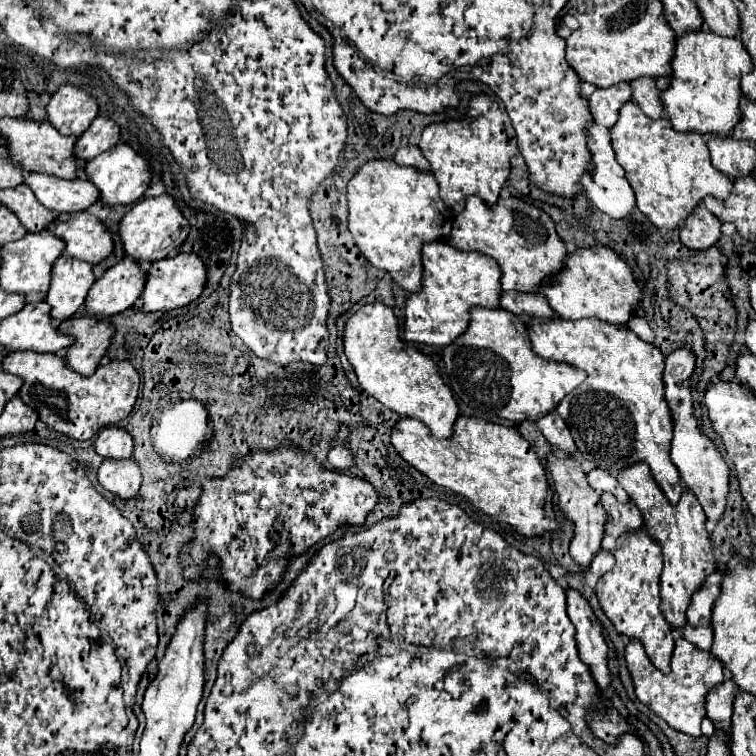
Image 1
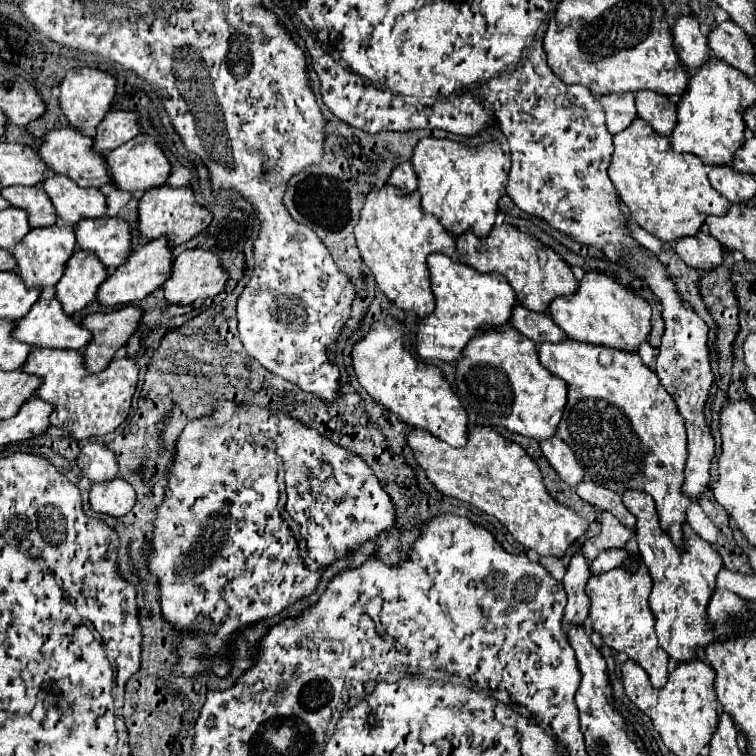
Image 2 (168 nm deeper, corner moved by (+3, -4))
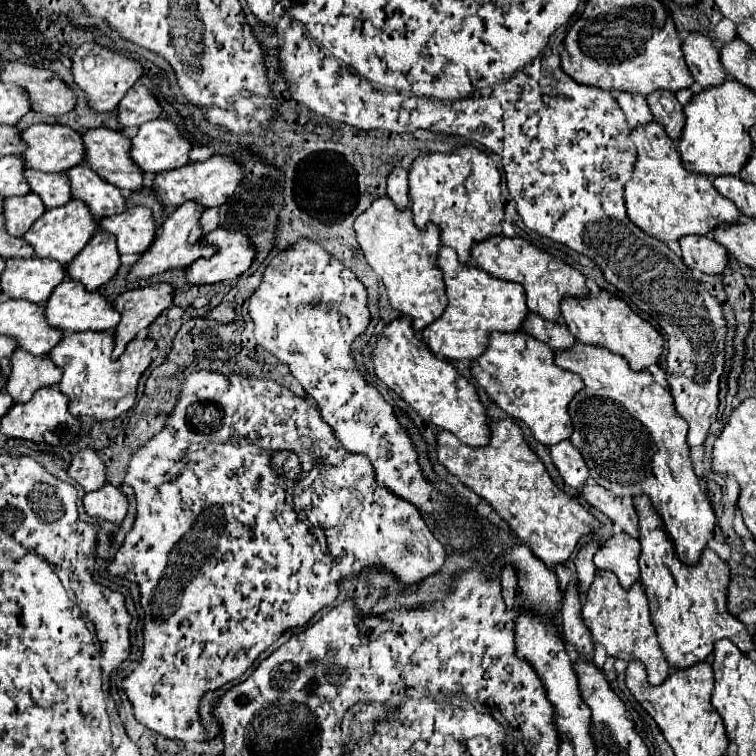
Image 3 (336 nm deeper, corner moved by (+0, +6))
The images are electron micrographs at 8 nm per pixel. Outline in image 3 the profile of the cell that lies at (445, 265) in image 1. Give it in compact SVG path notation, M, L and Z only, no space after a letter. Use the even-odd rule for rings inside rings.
M450 247L440 249L438 263L444 273L448 305L444 315L422 331L424 343L434 355L448 361L476 361L486 351L490 333L514 333L522 329L524 317L528 315L526 291L522 289L522 285L500 281L474 265L462 265L458 261L458 255Z

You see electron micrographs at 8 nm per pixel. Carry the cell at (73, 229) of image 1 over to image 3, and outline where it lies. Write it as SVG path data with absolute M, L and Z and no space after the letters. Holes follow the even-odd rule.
M132 207L120 215L106 217L100 227L118 239L118 251L122 255L142 255L156 237L156 225L148 207Z

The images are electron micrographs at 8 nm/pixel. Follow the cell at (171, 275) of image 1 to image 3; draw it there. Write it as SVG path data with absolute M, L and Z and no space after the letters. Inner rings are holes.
M218 227L204 237L204 243L216 245L218 251L210 259L198 259L188 267L186 277L192 285L232 281L240 277L256 257L252 239L242 231Z

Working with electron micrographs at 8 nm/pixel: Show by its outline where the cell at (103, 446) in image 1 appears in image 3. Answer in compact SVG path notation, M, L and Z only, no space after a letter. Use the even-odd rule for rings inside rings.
M84 449L80 453L76 453L76 457L72 459L70 467L68 467L68 475L82 485L82 489L86 493L90 491L98 491L104 483L106 483L106 475L104 475L104 463L98 457L96 451L92 449Z

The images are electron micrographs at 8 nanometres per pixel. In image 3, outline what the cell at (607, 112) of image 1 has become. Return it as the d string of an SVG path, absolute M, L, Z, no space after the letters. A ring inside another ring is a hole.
M620 93L616 97L620 109L624 111L626 115L626 121L632 129L636 129L638 125L646 125L652 121L652 113L648 109L648 103L642 95L636 95L636 93Z

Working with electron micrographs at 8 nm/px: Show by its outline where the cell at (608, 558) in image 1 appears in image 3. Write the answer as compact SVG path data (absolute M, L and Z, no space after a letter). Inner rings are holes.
M626 533L612 535L604 547L594 555L594 563L598 569L612 571L624 589L630 589L640 579L638 569L640 543Z

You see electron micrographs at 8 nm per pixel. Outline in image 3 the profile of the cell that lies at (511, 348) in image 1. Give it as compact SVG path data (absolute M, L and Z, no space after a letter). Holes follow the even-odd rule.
M522 331L492 333L490 345L482 357L472 363L472 377L484 387L488 397L510 417L524 421L534 439L546 447L564 441L574 431L568 415L568 403L582 389L582 379L554 365L550 347Z

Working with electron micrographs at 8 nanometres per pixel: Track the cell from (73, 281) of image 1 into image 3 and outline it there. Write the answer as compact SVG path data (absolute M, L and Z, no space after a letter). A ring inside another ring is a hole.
M98 231L66 269L70 279L84 283L88 291L96 291L116 275L118 267L120 253L116 249L114 235Z

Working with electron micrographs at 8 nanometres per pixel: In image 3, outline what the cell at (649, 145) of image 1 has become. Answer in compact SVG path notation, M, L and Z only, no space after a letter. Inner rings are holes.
M656 121L640 125L630 133L630 139L636 145L638 161L632 179L626 183L624 197L626 215L636 227L654 239L668 243L686 235L706 235L722 223L730 225L738 221L738 207L730 199L720 197L706 175L696 175L682 167L680 153L662 125Z

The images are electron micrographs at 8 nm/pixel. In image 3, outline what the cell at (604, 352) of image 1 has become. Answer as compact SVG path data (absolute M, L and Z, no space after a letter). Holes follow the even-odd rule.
M578 343L574 349L566 351L566 355L568 359L560 355L554 361L558 367L576 373L584 381L584 389L570 403L570 417L574 423L570 443L580 449L590 469L590 481L602 485L616 497L650 497L652 507L662 517L666 533L674 543L678 559L684 565L696 565L706 543L714 537L716 517L690 461L690 449L686 443L688 423L676 413L670 391L656 385L650 371L632 371L626 359L608 349Z

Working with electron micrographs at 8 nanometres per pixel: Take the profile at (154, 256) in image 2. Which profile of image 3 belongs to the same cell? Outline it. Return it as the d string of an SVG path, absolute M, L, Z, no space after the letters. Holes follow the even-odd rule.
M186 201L172 215L168 215L166 221L162 223L160 235L156 235L154 243L150 245L150 249L132 267L128 279L130 281L148 279L148 277L152 277L156 273L164 273L164 271L170 271L170 269L186 269L198 257L212 257L214 255L214 247L202 247L200 245L200 241L204 237L204 231L200 227L200 215L202 213L204 213L202 205L198 205L196 201Z

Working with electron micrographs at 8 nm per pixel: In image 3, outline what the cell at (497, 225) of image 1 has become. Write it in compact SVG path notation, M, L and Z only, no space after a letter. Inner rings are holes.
M500 235L500 237L490 237L482 243L476 243L472 247L472 259L480 269L490 273L492 277L520 283L526 289L530 311L538 313L546 321L560 319L560 301L564 297L586 297L588 295L586 277L580 271L566 267L564 263L558 263L552 255L540 251L538 247L534 247L532 243L520 237Z

